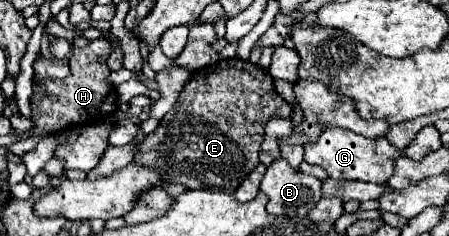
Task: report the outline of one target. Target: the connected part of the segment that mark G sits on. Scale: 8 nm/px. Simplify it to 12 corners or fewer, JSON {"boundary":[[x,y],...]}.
{"boundary":[[325,125],[305,161],[383,185],[403,155],[385,137]]}

